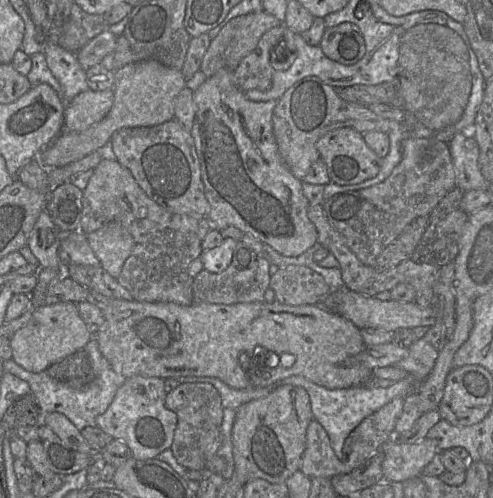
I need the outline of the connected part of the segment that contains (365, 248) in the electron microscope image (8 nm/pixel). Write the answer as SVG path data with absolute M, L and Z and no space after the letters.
M406 137L402 159L383 182L358 191L347 191L323 200L324 213L331 225L345 238L349 249L360 262L374 266L381 252L417 217L428 216L440 200L455 188L455 170L449 143L435 137Z

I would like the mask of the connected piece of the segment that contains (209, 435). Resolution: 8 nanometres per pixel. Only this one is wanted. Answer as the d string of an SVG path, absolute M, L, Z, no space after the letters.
M209 383L179 384L165 397L165 406L177 416L171 450L176 460L189 470L205 469L205 451L220 437L223 406L218 391Z

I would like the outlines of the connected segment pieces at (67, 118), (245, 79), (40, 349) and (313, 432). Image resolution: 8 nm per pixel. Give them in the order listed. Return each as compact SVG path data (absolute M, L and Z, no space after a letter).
M114 88L94 91L88 89L65 102L62 132L82 132L101 121L113 105Z
M282 23L265 32L256 48L240 61L234 70L236 85L240 90L268 91L271 88L275 71L271 65L271 50L276 47L285 30Z
M66 301L35 307L27 324L17 330L11 339L11 359L25 370L38 373L83 349L93 334L80 317L77 304Z
M314 419L306 430L306 446L299 470L309 478L332 478L342 473L342 462L337 458L327 432Z

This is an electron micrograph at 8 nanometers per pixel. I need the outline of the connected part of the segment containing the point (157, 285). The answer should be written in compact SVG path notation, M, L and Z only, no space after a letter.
M102 159L83 190L81 231L88 234L111 222L120 223L134 240L134 248L117 278L118 283L132 295L134 300L172 302L183 306L189 306L195 302L192 289L193 278L188 275L187 269L203 251L201 242L211 229L207 217L169 212L148 197L127 168L116 160Z

